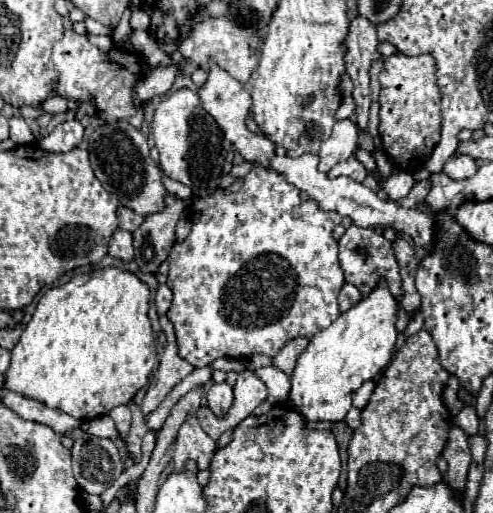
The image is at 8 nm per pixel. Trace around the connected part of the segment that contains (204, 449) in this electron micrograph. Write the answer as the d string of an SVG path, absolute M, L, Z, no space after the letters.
M191 415L179 429L177 433L177 441L175 441L175 455L173 455L173 463L175 463L175 471L181 473L185 471L187 461L195 461L197 469L209 469L211 457L215 453L217 445L215 441L201 429L199 421L195 415Z

